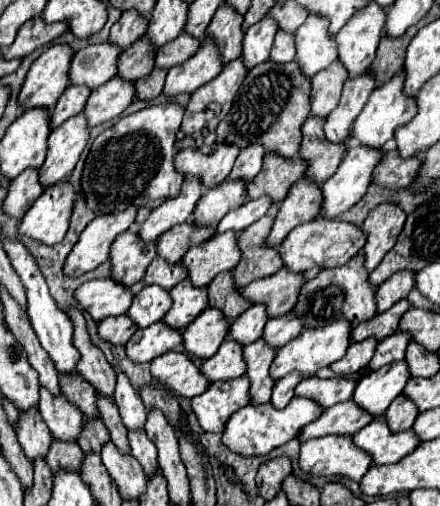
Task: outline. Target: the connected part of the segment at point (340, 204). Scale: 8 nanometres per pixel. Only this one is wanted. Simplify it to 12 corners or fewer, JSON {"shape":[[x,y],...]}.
{"shape":[[348,149],[322,185],[324,217],[358,203],[382,151]]}

